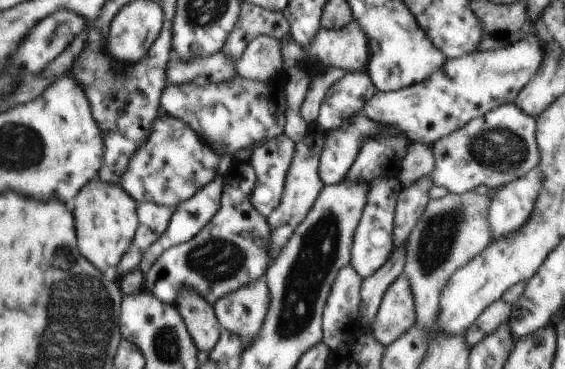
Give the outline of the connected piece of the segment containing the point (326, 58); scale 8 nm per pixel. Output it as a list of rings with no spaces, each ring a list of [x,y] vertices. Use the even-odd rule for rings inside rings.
[[[354,19],[344,27],[336,29],[320,28],[319,32],[312,38],[312,41],[303,47],[305,55],[309,56],[308,61],[312,61],[310,57],[315,57],[318,63],[324,67],[343,69],[347,72],[366,72],[368,63],[368,45],[367,37]]]

